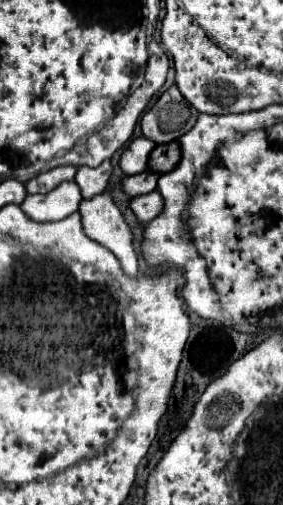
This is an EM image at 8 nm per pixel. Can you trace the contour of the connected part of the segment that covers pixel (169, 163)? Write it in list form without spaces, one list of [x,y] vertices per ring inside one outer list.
[[[177,140],[171,144],[159,144],[149,158],[149,170],[157,174],[165,174],[175,170],[179,162],[181,162],[181,146]]]

